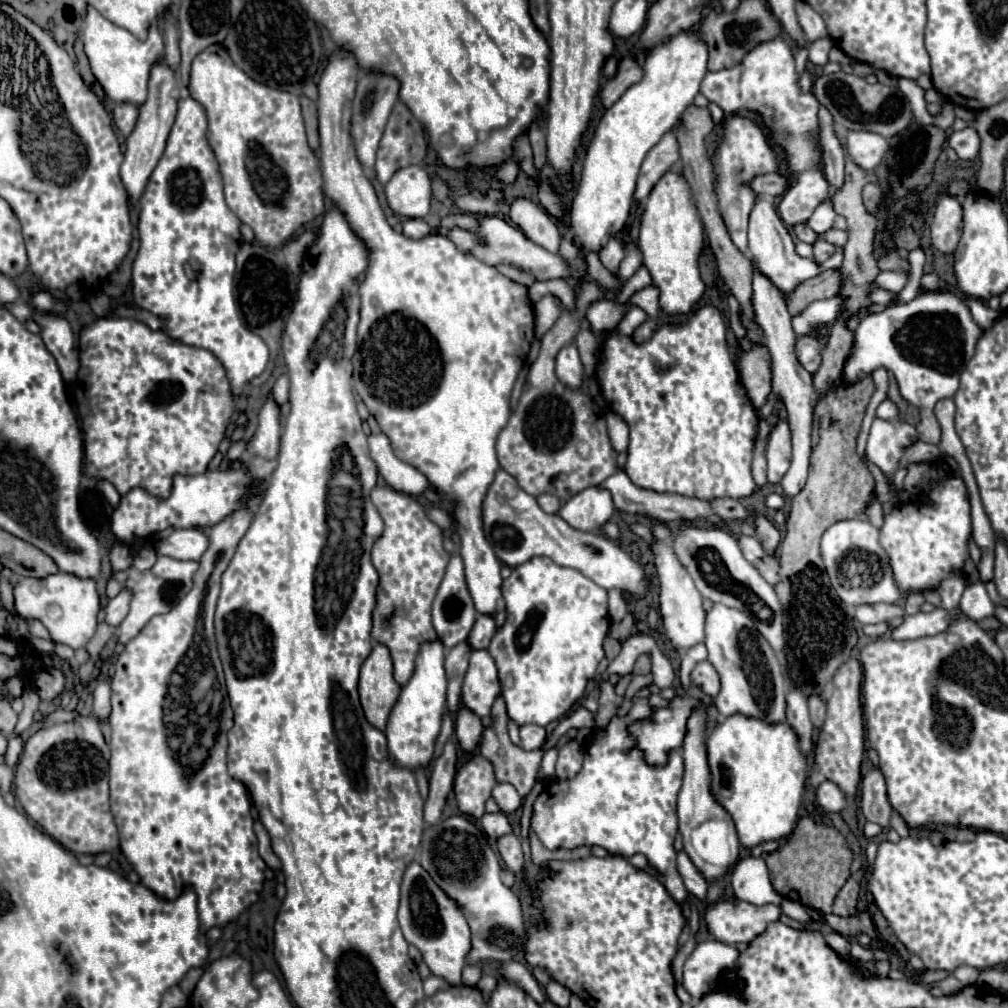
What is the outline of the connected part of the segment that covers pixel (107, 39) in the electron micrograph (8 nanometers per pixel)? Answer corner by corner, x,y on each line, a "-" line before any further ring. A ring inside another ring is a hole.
88,6
86,30
84,30
84,50
90,60
92,74
102,84
106,96
112,102
132,102
136,106
144,104
150,68
156,60
164,56
164,42
162,42
162,34
156,24
148,26
146,40
138,40
134,34
108,22
98,10

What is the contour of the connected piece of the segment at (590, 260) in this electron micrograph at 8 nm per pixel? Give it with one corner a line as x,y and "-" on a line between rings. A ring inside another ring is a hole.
588,250
588,252
584,252
584,260
586,260
586,266
588,266
588,276
590,278
600,282
604,288
610,288
610,290
618,288
616,278
598,260
598,253

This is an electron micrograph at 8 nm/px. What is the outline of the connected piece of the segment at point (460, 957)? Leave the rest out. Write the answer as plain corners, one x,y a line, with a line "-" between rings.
412,862
404,874
398,922
406,942
420,950
430,972
446,978
452,986
460,986
464,958
470,950
470,928
458,906
434,884
434,880
418,862

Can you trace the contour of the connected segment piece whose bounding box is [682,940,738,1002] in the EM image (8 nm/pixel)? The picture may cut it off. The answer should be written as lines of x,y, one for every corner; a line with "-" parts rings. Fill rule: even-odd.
706,940
698,942
694,952
684,962
682,984
688,994
698,1002
706,992
716,988
718,970
732,968
738,960
738,950
734,946

